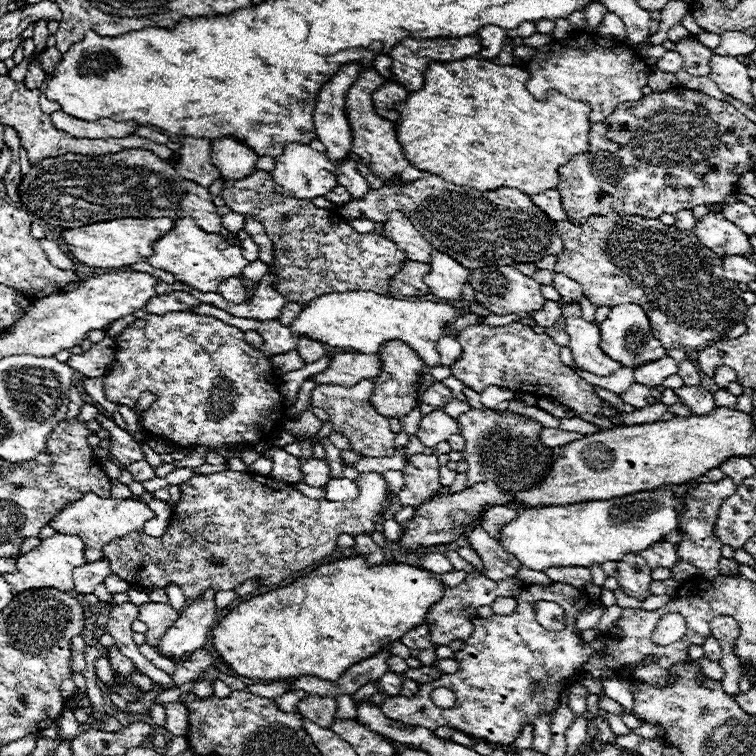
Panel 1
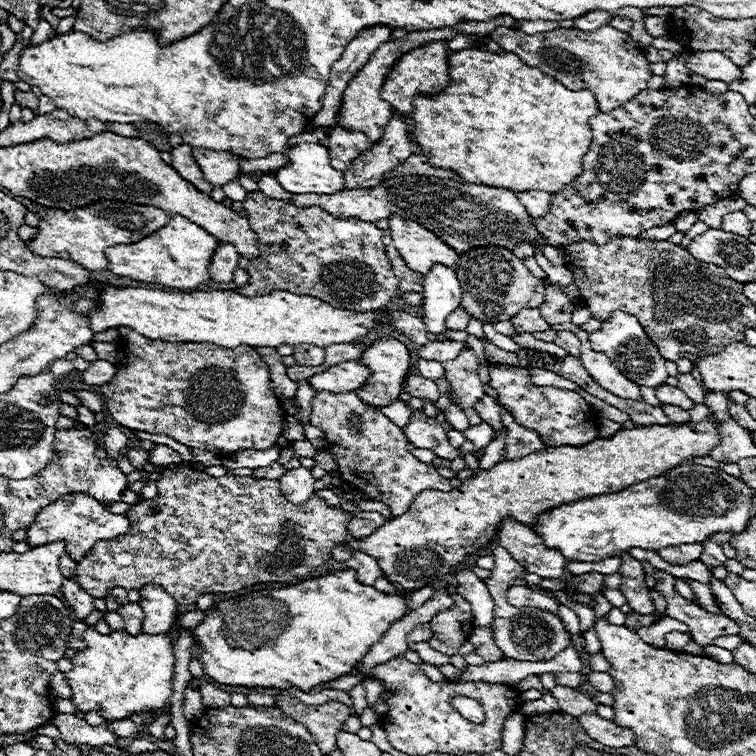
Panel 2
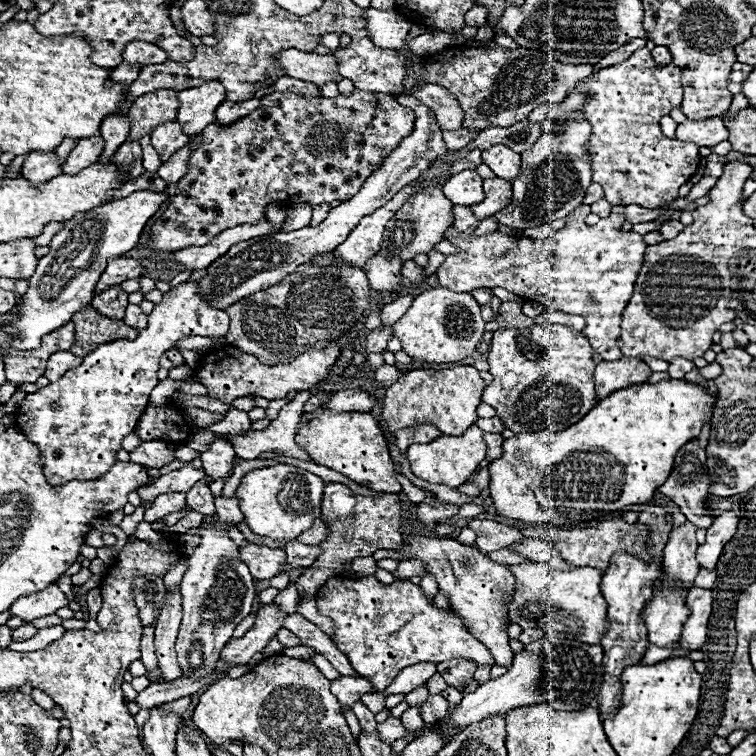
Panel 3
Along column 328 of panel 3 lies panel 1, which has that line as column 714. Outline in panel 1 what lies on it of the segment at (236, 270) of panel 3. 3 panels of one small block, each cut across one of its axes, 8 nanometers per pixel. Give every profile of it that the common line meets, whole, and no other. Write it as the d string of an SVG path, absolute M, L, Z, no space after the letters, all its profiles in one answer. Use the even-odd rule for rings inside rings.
M708 212L702 220L698 220L694 234L700 238L704 246L714 250L718 256L730 256L730 254L746 256L748 252L752 252L748 236L736 224L728 222L722 216L722 212L718 214Z

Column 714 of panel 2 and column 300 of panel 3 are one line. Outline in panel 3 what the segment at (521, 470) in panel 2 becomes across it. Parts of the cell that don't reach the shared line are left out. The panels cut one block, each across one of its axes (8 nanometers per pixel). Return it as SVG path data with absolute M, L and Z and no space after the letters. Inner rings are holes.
M318 408L316 412L302 414L300 430L296 434L296 444L302 446L310 458L328 466L362 486L368 486L376 492L394 492L398 494L402 486L396 480L396 468L388 452L386 438L378 426L378 420L366 412L334 412Z

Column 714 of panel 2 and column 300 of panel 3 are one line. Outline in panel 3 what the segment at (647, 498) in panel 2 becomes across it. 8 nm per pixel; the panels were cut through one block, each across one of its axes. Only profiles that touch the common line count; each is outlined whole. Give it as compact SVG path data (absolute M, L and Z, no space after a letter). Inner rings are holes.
M276 464L244 474L236 488L236 496L244 520L254 534L272 540L294 540L318 518L322 490L324 482L318 476L290 464Z

